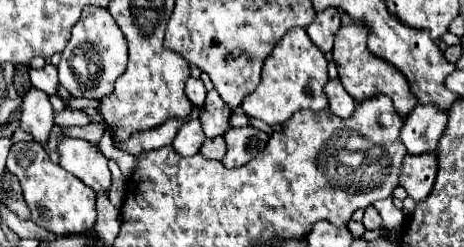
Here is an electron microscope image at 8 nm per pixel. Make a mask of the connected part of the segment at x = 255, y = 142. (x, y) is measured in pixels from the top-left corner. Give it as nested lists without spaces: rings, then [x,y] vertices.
[[[246,125],[246,127],[228,129],[224,139],[228,145],[228,153],[224,155],[222,163],[234,169],[252,161],[266,147],[266,141],[270,139],[270,135],[260,129],[254,129],[252,125]]]

